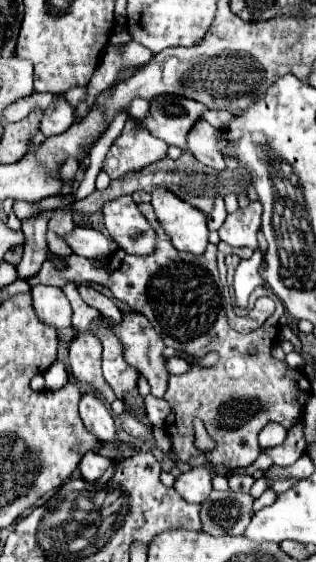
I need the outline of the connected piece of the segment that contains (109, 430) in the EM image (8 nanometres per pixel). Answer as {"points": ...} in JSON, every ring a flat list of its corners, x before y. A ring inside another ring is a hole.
{"points":[[85,391,79,401,79,413,81,419,93,435,97,435,105,443,117,443,117,429,111,411,105,407,97,391]]}

